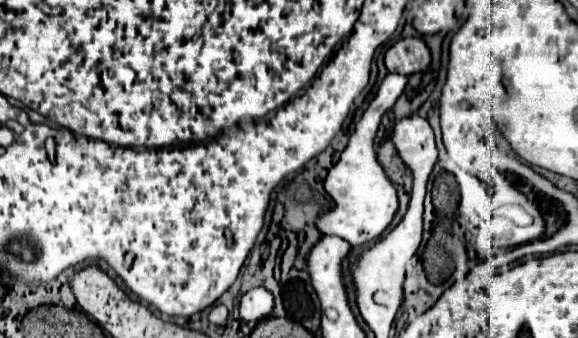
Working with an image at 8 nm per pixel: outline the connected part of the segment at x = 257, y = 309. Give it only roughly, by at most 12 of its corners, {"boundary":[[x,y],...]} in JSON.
{"boundary":[[254,288],[240,298],[240,316],[260,322],[274,310],[274,296]]}

